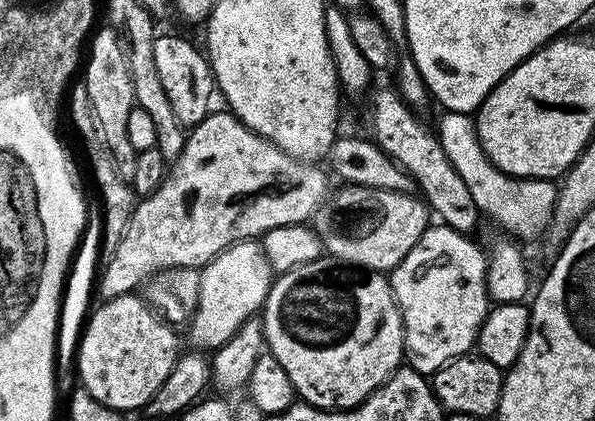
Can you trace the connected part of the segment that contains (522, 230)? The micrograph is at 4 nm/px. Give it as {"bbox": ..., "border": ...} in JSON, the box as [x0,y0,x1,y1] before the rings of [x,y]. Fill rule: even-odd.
{"bbox":[456,166,558,238],"border":[[[480,166],[474,172],[456,170],[460,178],[464,178],[464,186],[468,186],[468,194],[472,194],[472,202],[476,202],[479,213],[483,217],[491,216],[499,224],[503,233],[514,238],[522,236],[541,237],[547,231],[554,214],[554,204],[558,200],[558,188],[549,180],[524,180],[506,176],[497,166]]]}

